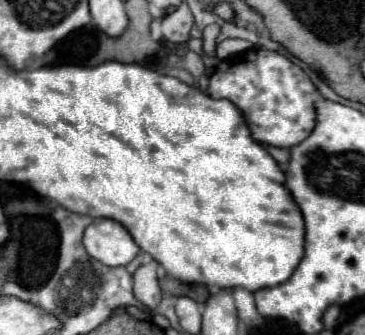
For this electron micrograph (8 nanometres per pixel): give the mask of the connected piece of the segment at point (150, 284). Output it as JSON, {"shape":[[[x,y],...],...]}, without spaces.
{"shape":[[[150,261],[148,265],[140,265],[134,273],[134,295],[146,307],[156,307],[162,299],[162,291],[158,287],[158,277],[156,277],[156,267],[158,263]]]}

